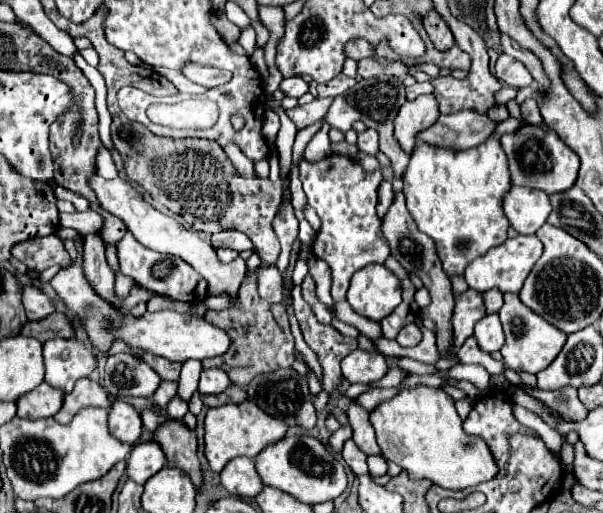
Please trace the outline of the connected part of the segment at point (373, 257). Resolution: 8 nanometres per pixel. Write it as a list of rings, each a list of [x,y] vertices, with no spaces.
[[[332,154],[320,162],[302,160],[298,164],[298,170],[308,204],[318,212],[322,220],[312,252],[316,258],[324,260],[332,270],[334,302],[344,302],[352,274],[368,264],[382,264],[390,256],[390,248],[382,236],[380,220],[376,214],[376,190],[382,182],[382,170],[366,172],[356,160],[340,154]]]

